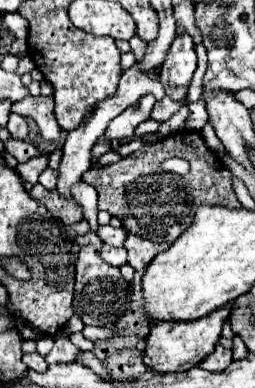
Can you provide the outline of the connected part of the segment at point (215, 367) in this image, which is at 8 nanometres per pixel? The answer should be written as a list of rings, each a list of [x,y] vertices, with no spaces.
[[[216,345],[216,349],[204,361],[200,361],[198,367],[208,371],[224,371],[230,365],[230,361],[232,361],[232,349]]]

